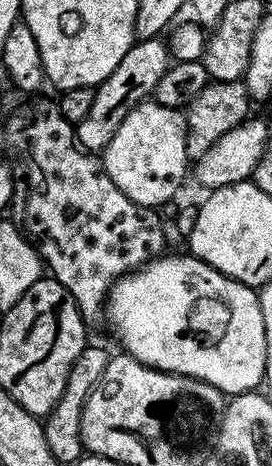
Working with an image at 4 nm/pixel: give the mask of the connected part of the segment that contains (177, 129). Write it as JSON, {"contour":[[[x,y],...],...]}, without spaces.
{"contour":[[[152,99],[141,102],[119,123],[119,131],[115,131],[103,151],[103,160],[111,183],[115,183],[127,199],[140,205],[162,207],[180,191],[185,172],[191,169],[184,112],[158,105]]]}

